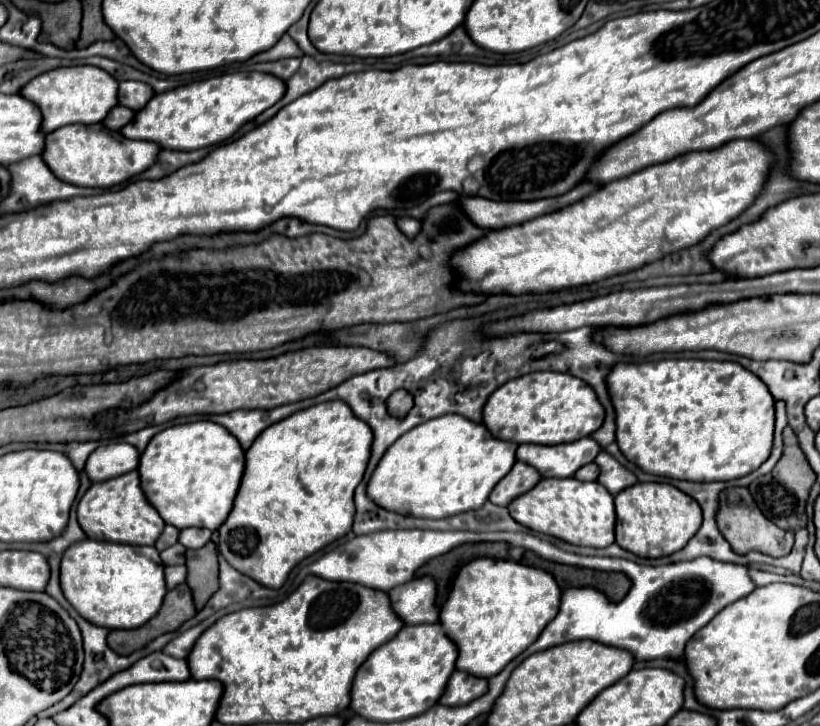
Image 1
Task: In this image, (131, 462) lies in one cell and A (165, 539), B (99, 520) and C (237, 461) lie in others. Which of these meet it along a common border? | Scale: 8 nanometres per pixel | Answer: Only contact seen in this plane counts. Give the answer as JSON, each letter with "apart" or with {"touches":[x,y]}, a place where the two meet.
{"A":"apart","B":{"touches":[114,477]},"C":{"touches":[138,461]}}

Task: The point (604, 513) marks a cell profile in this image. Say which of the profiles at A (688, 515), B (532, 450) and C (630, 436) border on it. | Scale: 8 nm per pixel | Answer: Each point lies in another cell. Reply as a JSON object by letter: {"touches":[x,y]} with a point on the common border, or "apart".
{"A":{"touches":[615,519]},"B":{"touches":[557,477]},"C":"apart"}

